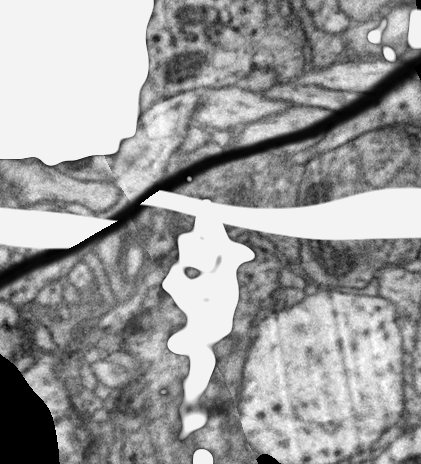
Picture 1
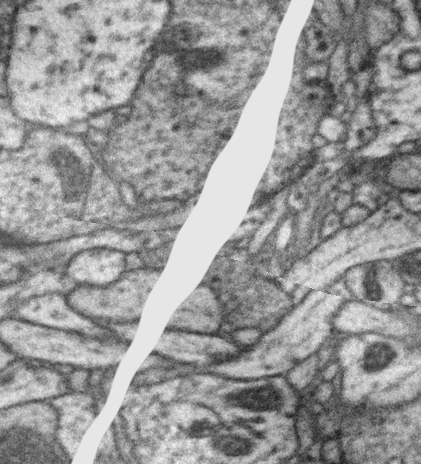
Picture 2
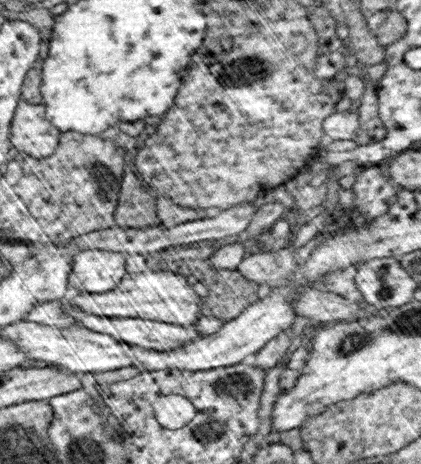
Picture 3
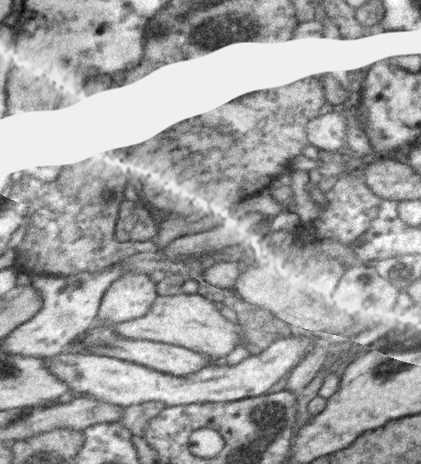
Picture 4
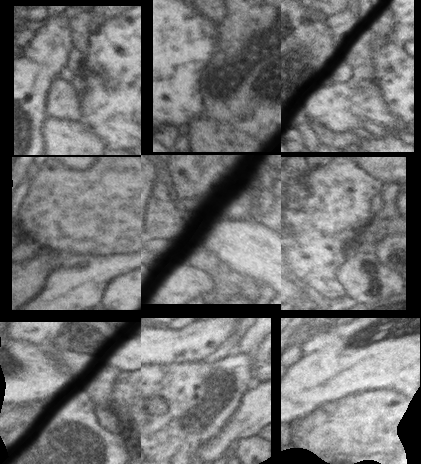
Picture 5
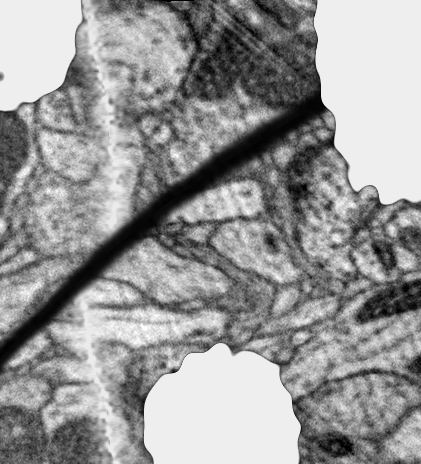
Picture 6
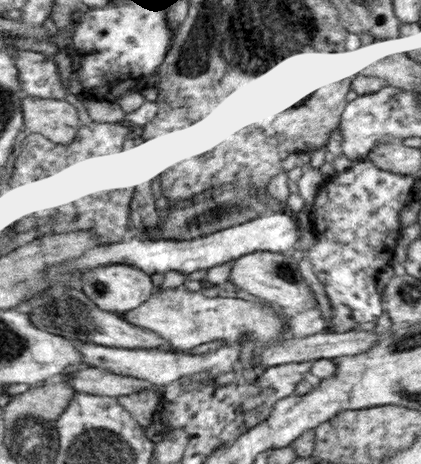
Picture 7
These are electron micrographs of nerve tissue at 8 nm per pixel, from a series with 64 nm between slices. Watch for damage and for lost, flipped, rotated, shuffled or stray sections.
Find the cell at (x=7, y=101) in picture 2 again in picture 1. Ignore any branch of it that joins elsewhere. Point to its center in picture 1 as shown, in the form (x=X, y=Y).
(x=403, y=288)

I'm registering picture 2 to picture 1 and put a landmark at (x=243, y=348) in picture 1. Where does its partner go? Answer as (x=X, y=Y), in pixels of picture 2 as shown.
(x=152, y=80)

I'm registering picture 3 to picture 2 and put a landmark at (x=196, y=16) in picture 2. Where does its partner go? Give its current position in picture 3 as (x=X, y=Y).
(x=232, y=28)

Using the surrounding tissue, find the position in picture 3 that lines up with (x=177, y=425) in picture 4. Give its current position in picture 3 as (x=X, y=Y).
(x=148, y=392)

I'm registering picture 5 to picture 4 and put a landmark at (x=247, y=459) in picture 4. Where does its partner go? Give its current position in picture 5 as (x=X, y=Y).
(x=194, y=424)

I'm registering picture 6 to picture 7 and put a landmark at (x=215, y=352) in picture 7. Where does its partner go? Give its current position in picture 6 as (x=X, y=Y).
(x=195, y=316)

